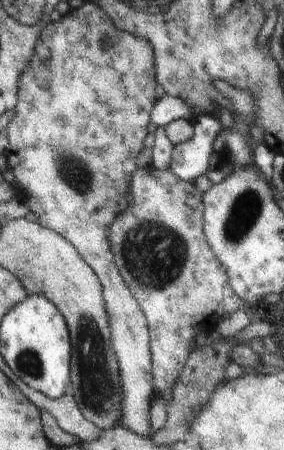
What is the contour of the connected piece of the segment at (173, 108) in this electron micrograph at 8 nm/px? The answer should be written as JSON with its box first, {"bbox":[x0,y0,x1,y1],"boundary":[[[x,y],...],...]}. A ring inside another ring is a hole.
{"bbox":[151,95,195,127],"boundary":[[[163,95],[151,110],[151,120],[157,127],[180,119],[193,123],[195,118],[195,110],[187,100],[170,95]]]}

